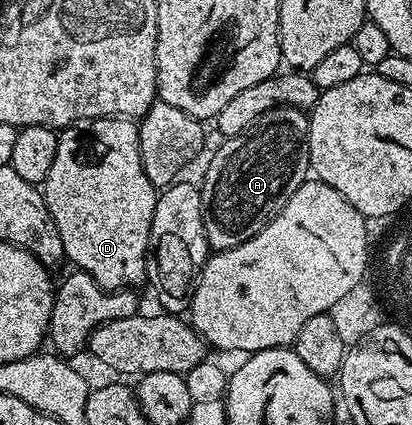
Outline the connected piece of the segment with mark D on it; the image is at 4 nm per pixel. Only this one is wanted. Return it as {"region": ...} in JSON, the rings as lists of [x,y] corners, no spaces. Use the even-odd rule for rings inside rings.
{"region":[[[91,118],[84,122],[75,122],[72,126],[66,126],[58,133],[57,151],[55,161],[51,164],[51,172],[43,183],[43,193],[45,203],[55,220],[55,228],[59,228],[59,240],[63,240],[63,252],[68,261],[73,261],[72,265],[79,270],[86,270],[90,276],[104,288],[104,290],[128,290],[137,288],[137,285],[146,281],[145,276],[145,253],[149,243],[149,233],[151,232],[151,220],[155,216],[155,204],[159,193],[158,187],[147,180],[143,172],[143,164],[139,156],[139,132],[138,123],[132,118]]]}

